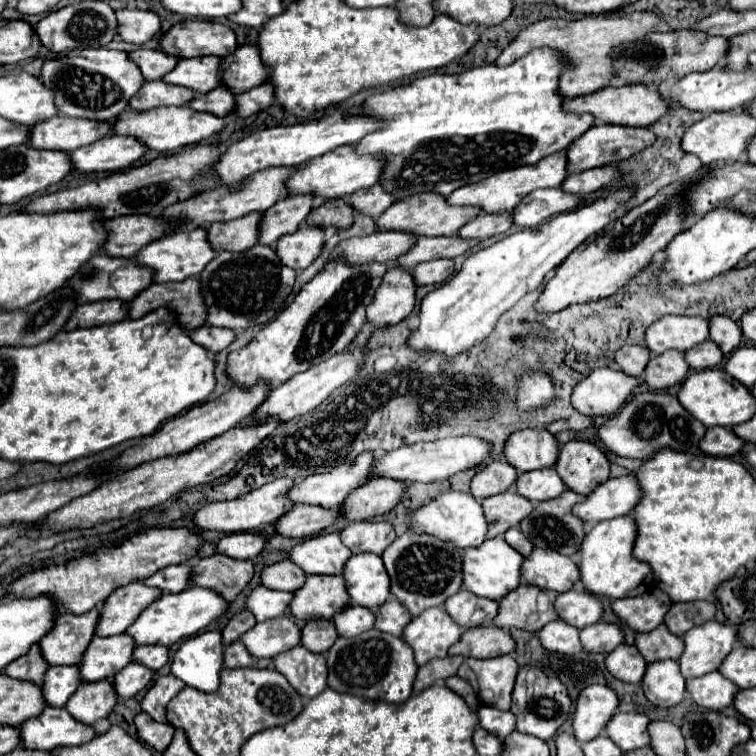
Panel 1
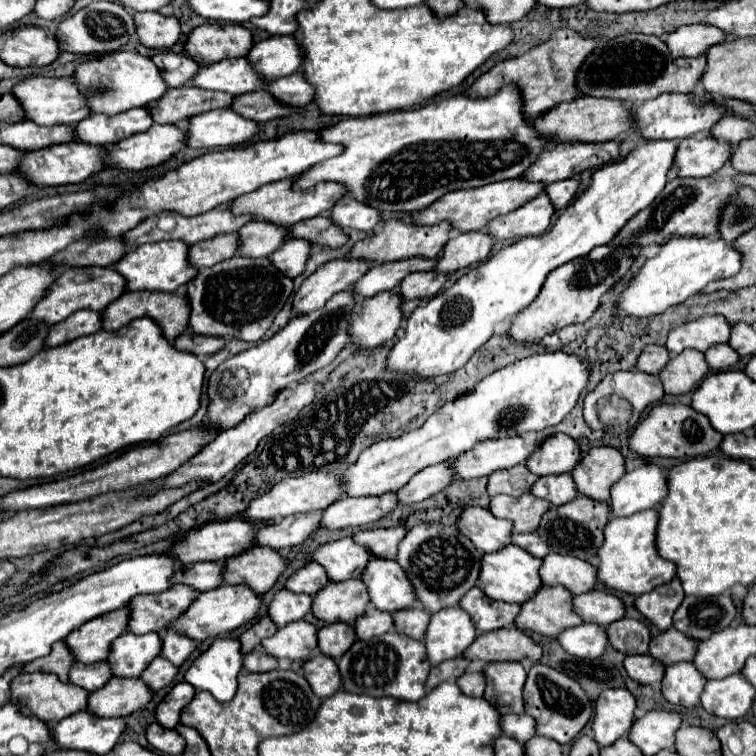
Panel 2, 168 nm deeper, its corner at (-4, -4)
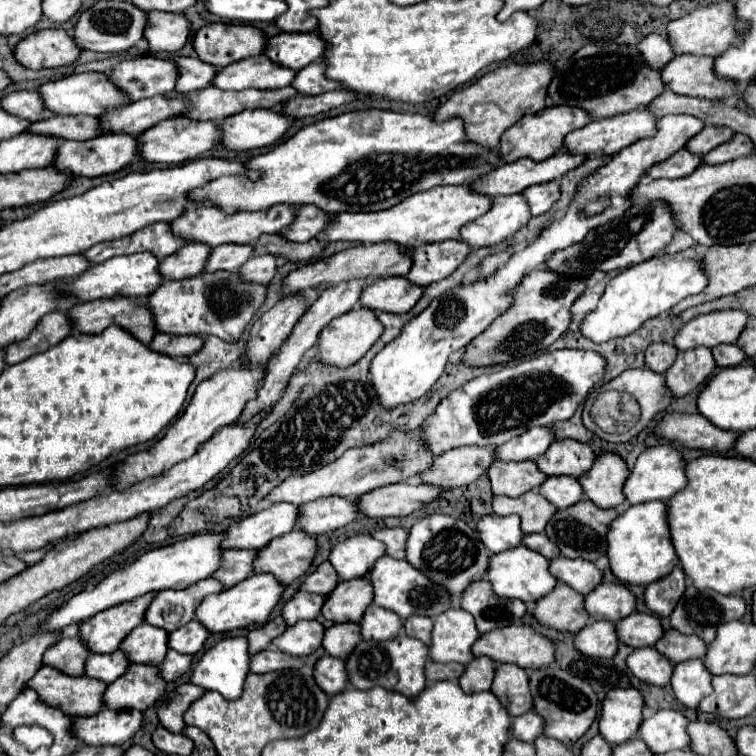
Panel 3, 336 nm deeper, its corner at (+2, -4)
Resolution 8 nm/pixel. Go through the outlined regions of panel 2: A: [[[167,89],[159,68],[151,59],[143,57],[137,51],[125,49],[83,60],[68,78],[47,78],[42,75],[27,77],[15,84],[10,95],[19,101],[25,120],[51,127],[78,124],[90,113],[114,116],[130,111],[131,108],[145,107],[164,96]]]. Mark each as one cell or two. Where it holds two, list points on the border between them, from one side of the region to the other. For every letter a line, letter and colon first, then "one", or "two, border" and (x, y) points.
A: two, border (70, 77), (85, 100), (86, 107), (90, 112)

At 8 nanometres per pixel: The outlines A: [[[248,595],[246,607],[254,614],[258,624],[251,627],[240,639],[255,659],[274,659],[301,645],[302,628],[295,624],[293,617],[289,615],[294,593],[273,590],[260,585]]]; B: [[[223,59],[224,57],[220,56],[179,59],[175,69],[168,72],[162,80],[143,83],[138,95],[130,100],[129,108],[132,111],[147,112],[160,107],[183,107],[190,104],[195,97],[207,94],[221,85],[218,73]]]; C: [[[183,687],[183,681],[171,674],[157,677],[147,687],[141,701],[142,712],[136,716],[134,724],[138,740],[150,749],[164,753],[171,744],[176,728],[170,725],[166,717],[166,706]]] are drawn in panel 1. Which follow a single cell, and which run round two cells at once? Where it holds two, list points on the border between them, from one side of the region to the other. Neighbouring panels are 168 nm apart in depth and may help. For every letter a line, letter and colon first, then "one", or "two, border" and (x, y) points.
A: two, border (288, 614), (272, 617), (258, 623)
B: two, border (161, 80), (191, 87), (199, 95)
C: two, border (142, 712), (144, 711), (157, 721), (169, 724)

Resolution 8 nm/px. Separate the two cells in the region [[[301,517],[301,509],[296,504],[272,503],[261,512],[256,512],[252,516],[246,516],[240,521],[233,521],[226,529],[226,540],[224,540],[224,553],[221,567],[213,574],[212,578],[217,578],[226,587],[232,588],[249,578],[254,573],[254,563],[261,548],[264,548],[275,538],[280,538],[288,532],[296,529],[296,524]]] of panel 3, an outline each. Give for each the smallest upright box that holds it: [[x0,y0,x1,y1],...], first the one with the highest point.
[[226,503,301,550],[213,549,260,588]]

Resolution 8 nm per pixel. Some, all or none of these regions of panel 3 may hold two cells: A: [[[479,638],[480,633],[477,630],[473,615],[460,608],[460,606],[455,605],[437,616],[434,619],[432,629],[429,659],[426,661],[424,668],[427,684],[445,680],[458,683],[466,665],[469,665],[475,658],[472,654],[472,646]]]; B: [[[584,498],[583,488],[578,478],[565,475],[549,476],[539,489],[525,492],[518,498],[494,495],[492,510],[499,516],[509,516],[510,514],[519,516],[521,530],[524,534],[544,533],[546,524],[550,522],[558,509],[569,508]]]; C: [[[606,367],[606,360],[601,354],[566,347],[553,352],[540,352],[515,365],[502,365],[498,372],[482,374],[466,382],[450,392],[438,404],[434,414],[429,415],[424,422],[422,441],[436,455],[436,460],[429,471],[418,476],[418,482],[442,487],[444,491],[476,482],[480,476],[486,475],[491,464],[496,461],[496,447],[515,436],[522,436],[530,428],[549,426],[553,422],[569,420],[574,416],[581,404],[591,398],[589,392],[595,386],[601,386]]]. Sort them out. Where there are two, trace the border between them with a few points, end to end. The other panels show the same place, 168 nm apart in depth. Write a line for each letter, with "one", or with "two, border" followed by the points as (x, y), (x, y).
A: two, border (429, 658), (435, 661), (458, 662), (465, 665)
B: two, border (538, 489), (540, 493), (558, 508)
C: two, border (495, 447), (492, 444), (486, 446), (474, 444), (461, 445), (451, 447), (436, 455)

